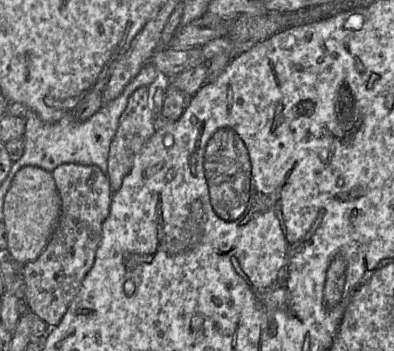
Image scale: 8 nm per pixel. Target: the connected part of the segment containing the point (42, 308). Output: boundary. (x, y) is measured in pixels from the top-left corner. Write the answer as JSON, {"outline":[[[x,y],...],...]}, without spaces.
{"outline":[[[65,163],[57,166],[52,175],[61,199],[59,222],[38,258],[22,266],[22,279],[29,310],[46,324],[57,326],[93,266],[113,190],[107,175],[97,166]]]}

